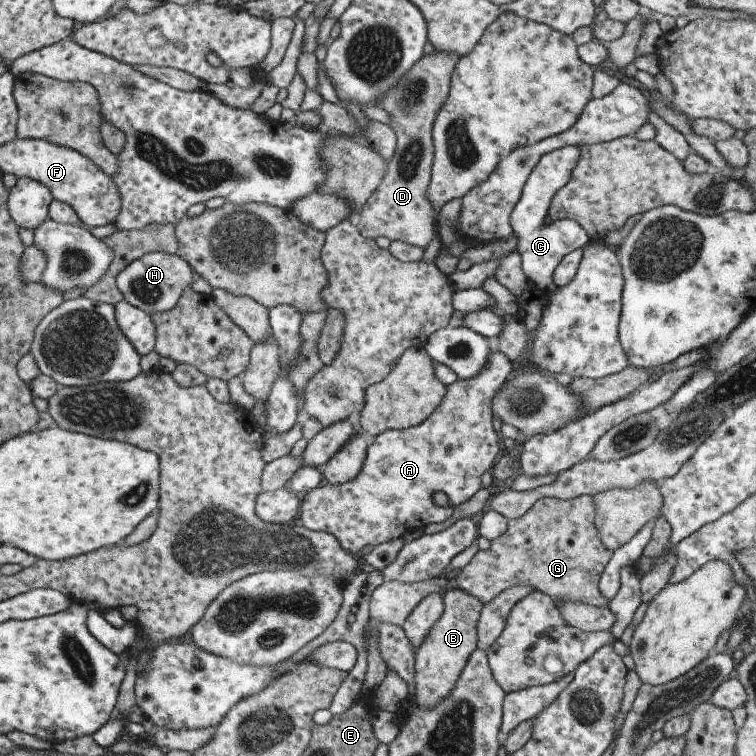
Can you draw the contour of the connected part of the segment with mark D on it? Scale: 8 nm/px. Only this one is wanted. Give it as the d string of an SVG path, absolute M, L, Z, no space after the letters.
M435 49L431 53L423 53L422 57L414 65L411 65L404 75L401 75L397 82L376 102L376 106L385 110L391 118L389 126L394 130L396 147L393 156L386 162L386 169L380 183L354 218L354 223L361 236L368 239L385 236L390 241L406 242L424 249L433 237L437 237L437 224L435 224L437 213L434 212L426 197L430 181L430 168L432 167L431 127L437 111L447 98L450 76L459 57L457 53Z

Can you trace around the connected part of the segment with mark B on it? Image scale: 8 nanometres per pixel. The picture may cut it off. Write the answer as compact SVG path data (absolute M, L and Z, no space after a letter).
M459 588L446 591L442 598L442 605L441 616L431 625L425 638L414 652L414 699L420 707L428 709L449 694L469 655L476 649L475 627L482 609L482 602L478 598L464 593Z

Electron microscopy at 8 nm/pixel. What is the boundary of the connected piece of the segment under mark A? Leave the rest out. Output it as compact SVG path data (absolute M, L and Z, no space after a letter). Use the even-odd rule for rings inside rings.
M495 347L484 369L475 378L455 380L446 386L439 406L422 423L406 429L380 432L366 448L360 471L350 481L316 486L300 497L296 522L307 530L332 534L344 551L359 557L359 550L363 546L374 547L402 536L405 532L422 529L426 524L437 524L449 518L453 506L469 500L480 488L481 474L488 472L495 464L499 441L491 425L492 398L514 367ZM435 492L443 492L452 506L436 506L431 499Z

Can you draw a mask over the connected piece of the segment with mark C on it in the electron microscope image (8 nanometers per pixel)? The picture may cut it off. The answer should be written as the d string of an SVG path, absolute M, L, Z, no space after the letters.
M575 145L561 147L544 154L529 173L523 185L519 200L511 209L508 219L512 232L516 236L515 251L520 254L520 265L523 274L539 289L544 289L549 297L556 289L553 283L553 270L561 258L577 248L582 248L590 238L587 233L571 219L559 219L550 224L547 222L548 204L552 196L570 178L572 168L580 157L580 147Z

